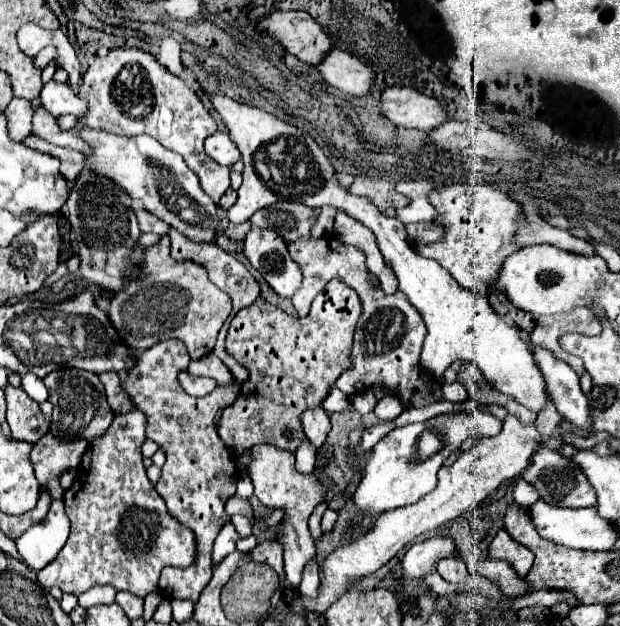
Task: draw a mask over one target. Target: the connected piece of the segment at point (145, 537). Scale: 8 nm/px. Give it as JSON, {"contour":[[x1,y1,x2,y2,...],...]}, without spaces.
{"contour":[[138,409,128,415,118,415,102,437,90,441,78,467,78,477,74,479,72,487,64,493,66,515,72,523,70,537,62,547,62,551,58,553,58,557,38,571,38,583,42,585,44,591,60,587,64,593,80,595,94,585,112,585,118,591,132,591,136,595,146,597,158,591,158,579,164,567,188,567,194,563,196,557,194,533,168,513,164,499,158,495,156,487,148,481,140,451,144,441,146,441,146,415]]}

